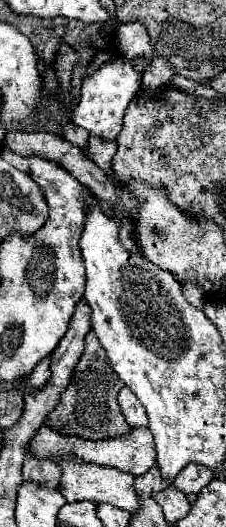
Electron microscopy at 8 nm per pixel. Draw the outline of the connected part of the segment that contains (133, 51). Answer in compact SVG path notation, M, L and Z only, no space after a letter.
M130 22L120 24L116 32L116 48L120 54L128 60L142 56L142 58L154 58L154 46L150 44L150 36L142 22Z

